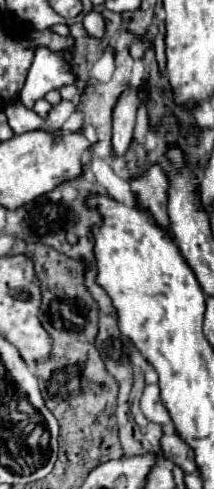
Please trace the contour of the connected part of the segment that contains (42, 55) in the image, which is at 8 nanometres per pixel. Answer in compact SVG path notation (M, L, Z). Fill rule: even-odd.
M37 48L31 70L27 74L25 88L21 92L21 104L32 109L33 102L43 98L49 90L75 82L77 78L71 72L71 66L59 54L49 52L47 48Z

